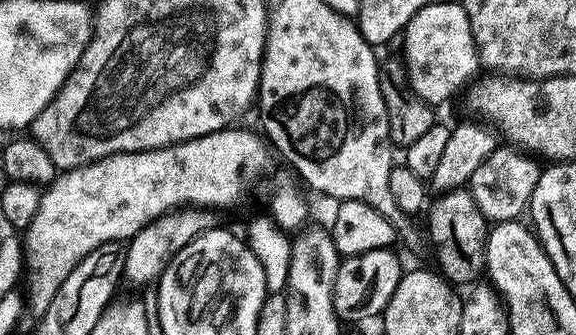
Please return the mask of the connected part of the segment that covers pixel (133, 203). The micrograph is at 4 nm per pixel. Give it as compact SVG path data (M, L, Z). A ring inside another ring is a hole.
M226 127L217 133L208 133L202 137L193 137L189 141L178 141L176 145L166 145L163 149L147 149L140 153L113 153L109 157L104 157L102 161L91 161L87 165L81 166L80 169L66 169L58 176L52 185L48 186L42 192L41 202L39 203L39 211L35 215L35 219L30 223L28 229L23 233L23 245L27 250L27 277L29 273L29 297L27 293L27 309L37 315L43 315L49 310L49 305L56 297L57 292L61 290L61 285L67 279L67 275L81 260L89 253L95 251L101 245L110 243L125 243L133 238L136 233L145 225L149 225L157 217L168 214L174 207L172 205L196 205L202 207L206 202L217 202L220 207L229 207L229 198L233 197L233 193L237 190L237 172L240 170L241 164L244 167L250 165L250 162L257 160L257 152L259 148L257 142L261 139L256 132L248 133L245 129L233 129L237 127Z

